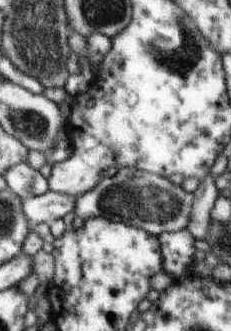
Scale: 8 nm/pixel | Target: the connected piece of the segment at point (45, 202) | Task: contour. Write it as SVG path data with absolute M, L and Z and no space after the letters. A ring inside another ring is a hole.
M50 189L43 195L22 200L21 209L24 210L25 217L32 222L33 227L39 223L50 225L55 220L61 220L68 213L75 211L75 201L79 197L81 195L67 195Z

